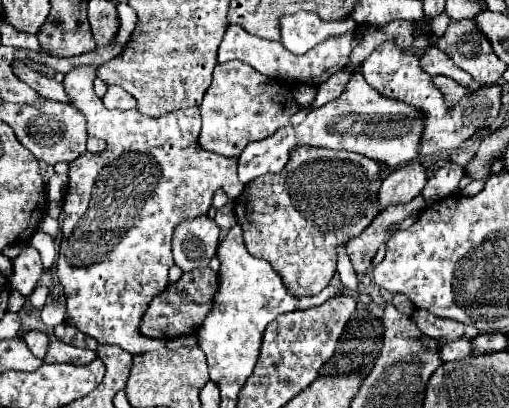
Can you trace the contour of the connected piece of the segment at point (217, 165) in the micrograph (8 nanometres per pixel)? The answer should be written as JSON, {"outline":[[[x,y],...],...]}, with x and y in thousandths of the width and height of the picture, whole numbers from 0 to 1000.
{"outline":[[[155,162],[136,176],[124,201],[132,225],[139,225],[139,255],[171,284],[175,333],[202,338],[210,348],[206,373],[167,373],[136,402],[136,451],[124,490],[124,588],[112,642],[112,672],[132,730],[128,789],[187,828],[194,843],[230,843],[253,868],[293,863],[305,853],[324,853],[326,838],[281,828],[273,814],[273,789],[293,740],[332,696],[328,667],[340,652],[340,564],[360,539],[407,525],[418,475],[430,461],[458,490],[470,480],[470,471],[477,471],[477,451],[466,436],[466,387],[442,387],[391,358],[391,265],[336,275],[316,289],[289,289],[269,270],[210,270],[185,225],[189,189],[187,162]]]}

